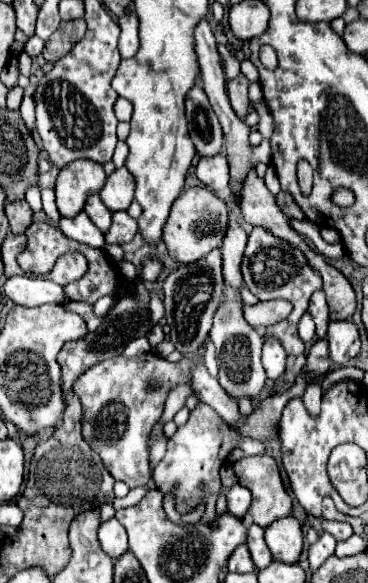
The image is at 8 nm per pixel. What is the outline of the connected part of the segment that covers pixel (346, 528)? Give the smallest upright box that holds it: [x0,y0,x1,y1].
[322,518,352,540]

